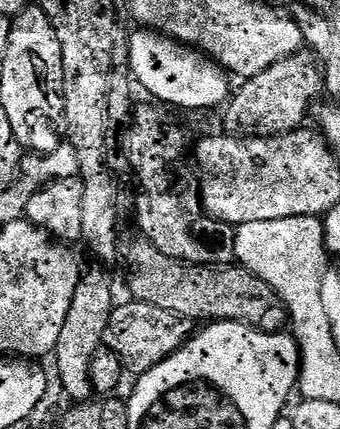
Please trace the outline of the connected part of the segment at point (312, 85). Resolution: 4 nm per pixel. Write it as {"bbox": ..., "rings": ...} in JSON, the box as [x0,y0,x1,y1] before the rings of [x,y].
{"bbox":[224,54,323,138],"rings":[[[298,54],[275,62],[275,66],[263,70],[263,74],[248,77],[242,84],[245,85],[238,92],[236,89],[232,93],[231,99],[224,105],[224,131],[228,135],[242,138],[247,136],[281,136],[284,132],[296,132],[304,125],[301,123],[304,122],[305,116],[307,120],[307,115],[310,113],[315,101],[320,97],[317,95],[322,95],[323,72],[312,55]]]}

